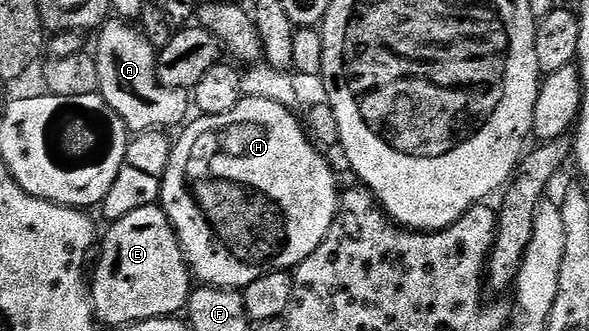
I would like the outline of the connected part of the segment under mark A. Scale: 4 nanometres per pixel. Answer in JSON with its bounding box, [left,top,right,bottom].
[94,19,190,133]

